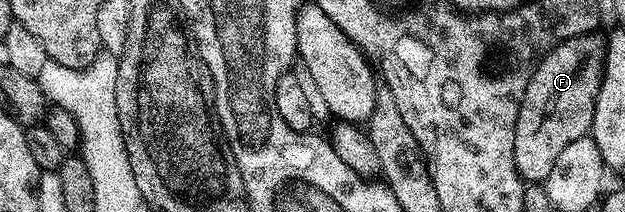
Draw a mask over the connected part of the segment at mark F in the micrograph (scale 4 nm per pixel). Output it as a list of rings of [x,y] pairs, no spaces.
[[[599,32],[566,39],[536,65],[514,127],[514,163],[525,183],[543,183],[554,168],[554,159],[574,139],[589,136],[600,83],[604,78],[605,38]]]

